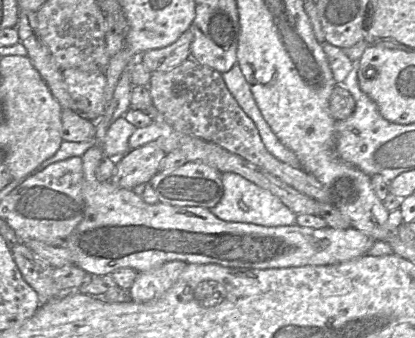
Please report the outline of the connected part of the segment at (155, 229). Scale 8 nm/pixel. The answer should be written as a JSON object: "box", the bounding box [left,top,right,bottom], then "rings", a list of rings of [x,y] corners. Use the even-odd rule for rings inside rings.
{"box":[64,67,375,276],"rings":[[[126,67],[111,102],[95,122],[95,143],[82,157],[84,216],[64,241],[72,253],[74,265],[93,276],[110,275],[121,268],[132,268],[137,273],[143,273],[174,260],[187,264],[216,264],[229,268],[264,270],[339,264],[366,255],[372,248],[375,240],[352,227],[335,229],[327,226],[315,229],[297,224],[268,227],[228,222],[203,207],[179,207],[161,202],[148,204],[132,190],[101,179],[98,167],[104,157],[105,136],[110,126],[131,109],[132,88]]]}

